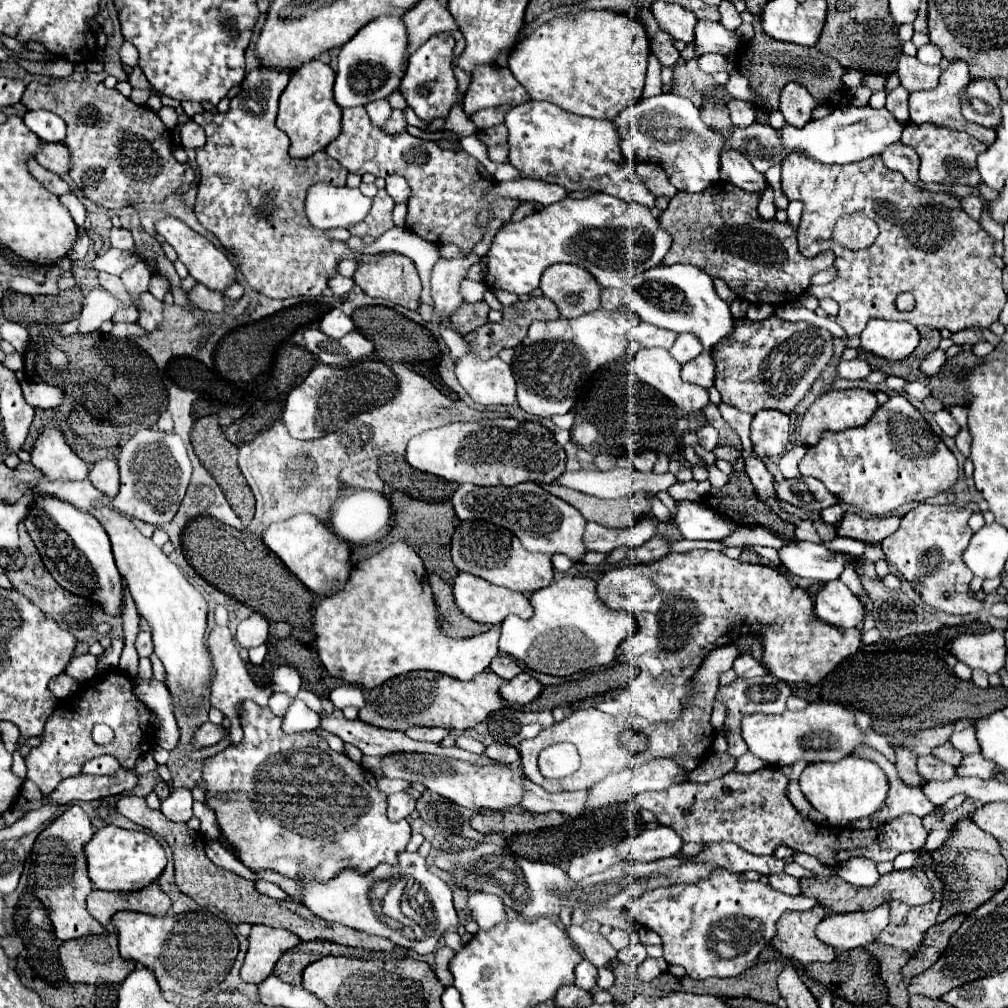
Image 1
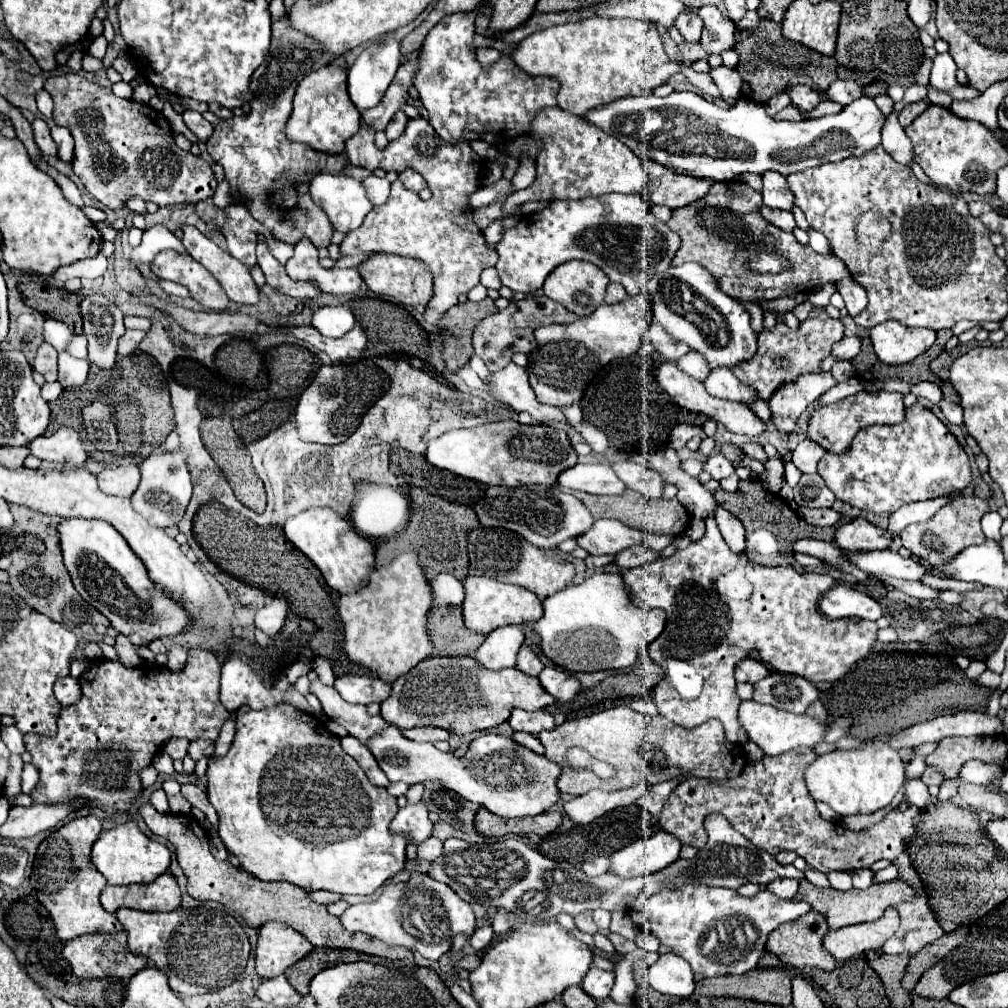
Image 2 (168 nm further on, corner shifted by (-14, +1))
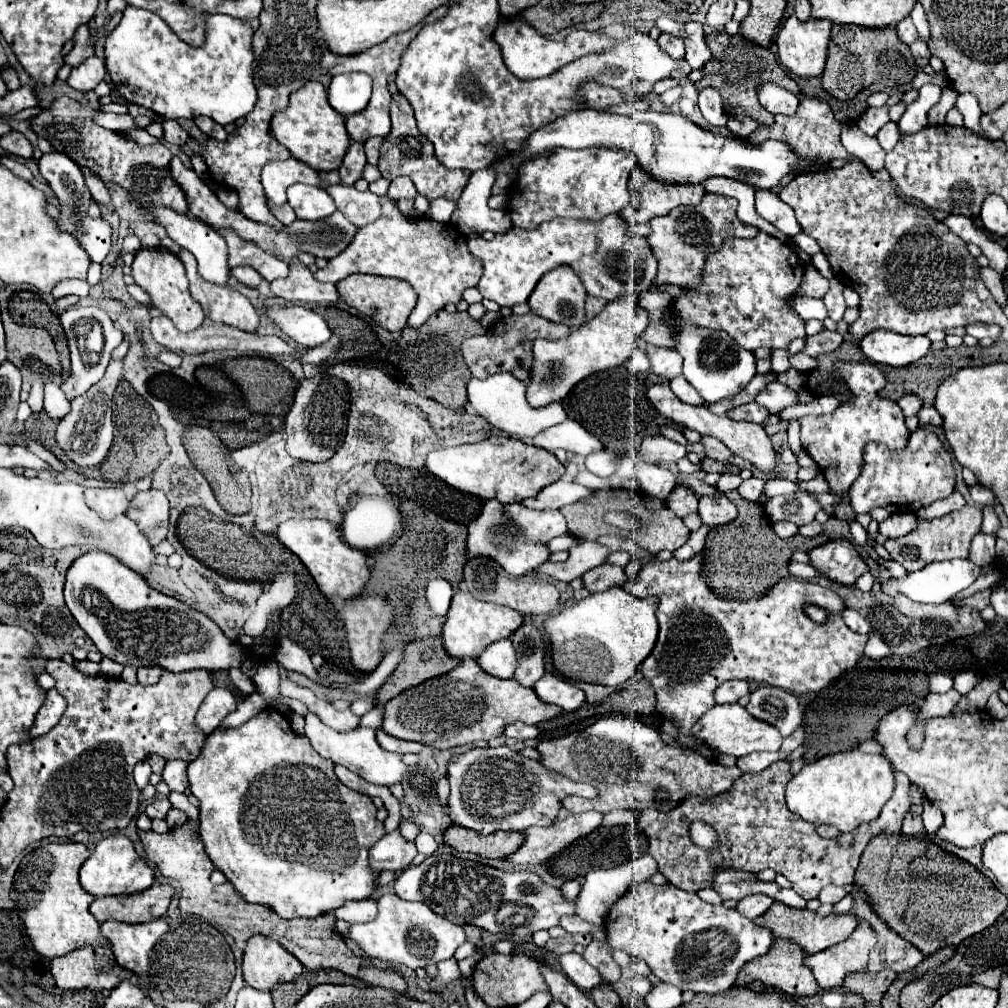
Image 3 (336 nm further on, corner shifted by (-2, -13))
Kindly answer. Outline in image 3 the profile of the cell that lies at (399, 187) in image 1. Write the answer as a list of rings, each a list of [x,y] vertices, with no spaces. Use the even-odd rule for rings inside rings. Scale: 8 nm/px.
[[[396,177],[392,181],[392,185],[388,187],[388,197],[396,199],[396,201],[400,201],[400,199],[414,199],[416,195],[418,193],[416,193],[416,187],[414,187],[410,177]]]

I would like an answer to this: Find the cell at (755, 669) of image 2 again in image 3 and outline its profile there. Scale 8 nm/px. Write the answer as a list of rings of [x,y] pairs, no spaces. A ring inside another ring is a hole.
[[[726,681],[716,689],[716,703],[724,705],[724,703],[736,703],[740,697],[750,693],[750,685],[746,681]]]

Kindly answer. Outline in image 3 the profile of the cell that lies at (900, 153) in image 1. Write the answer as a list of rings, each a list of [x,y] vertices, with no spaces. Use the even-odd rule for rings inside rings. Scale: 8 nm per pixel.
[[[856,123],[842,125],[842,145],[850,155],[860,159],[870,171],[884,169],[884,151],[874,137],[868,137]]]

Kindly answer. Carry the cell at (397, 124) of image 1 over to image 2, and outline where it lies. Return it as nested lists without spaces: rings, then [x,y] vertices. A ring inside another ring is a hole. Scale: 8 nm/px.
[[[402,111],[402,113],[396,113],[396,115],[392,117],[392,121],[388,123],[388,127],[386,127],[386,137],[388,137],[388,141],[394,141],[396,137],[400,137],[400,135],[404,133],[404,129],[406,129],[406,123],[408,123],[406,113],[404,113],[404,111]]]

